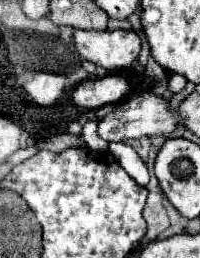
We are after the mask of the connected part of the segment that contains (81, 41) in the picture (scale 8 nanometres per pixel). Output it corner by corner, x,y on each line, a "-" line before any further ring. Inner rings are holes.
74,30
74,46
92,64
118,72
130,68
140,52
140,36
134,30

